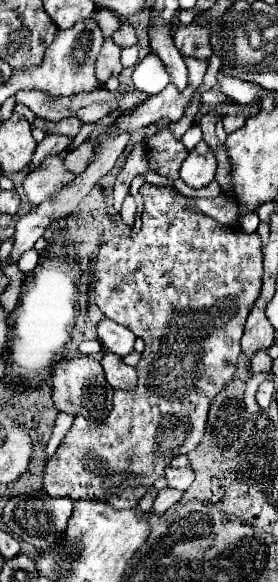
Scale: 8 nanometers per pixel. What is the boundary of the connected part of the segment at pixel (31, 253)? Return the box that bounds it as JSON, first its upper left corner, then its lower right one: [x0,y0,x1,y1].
[18,249,40,274]

